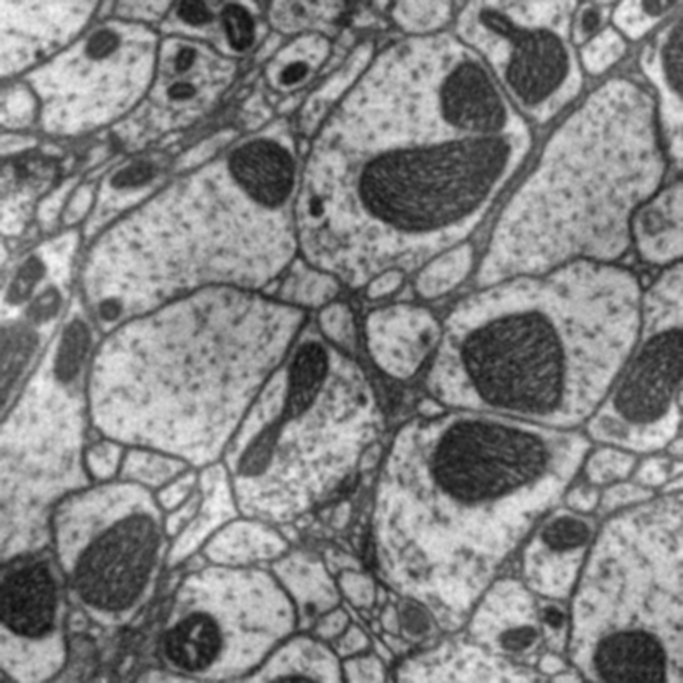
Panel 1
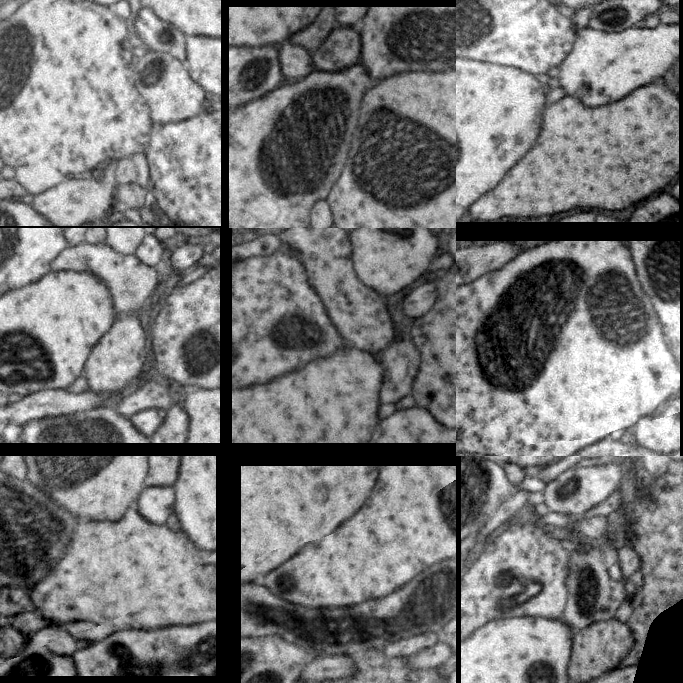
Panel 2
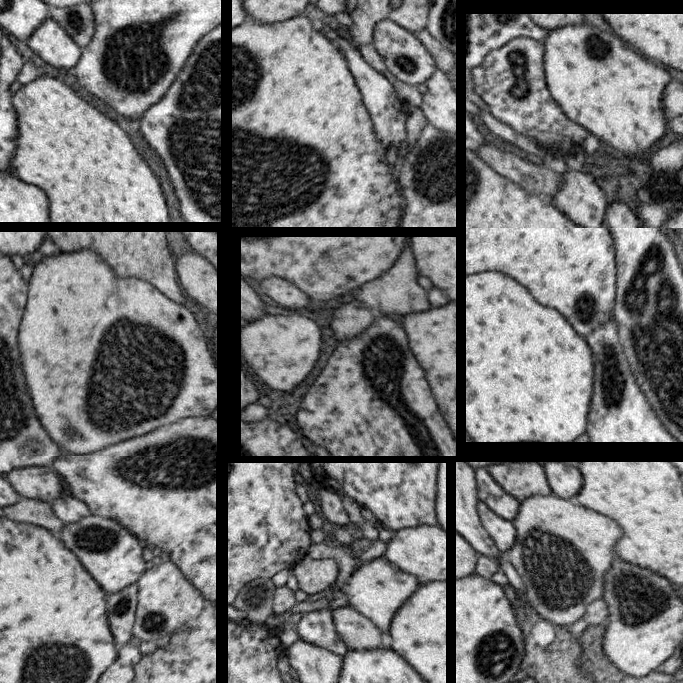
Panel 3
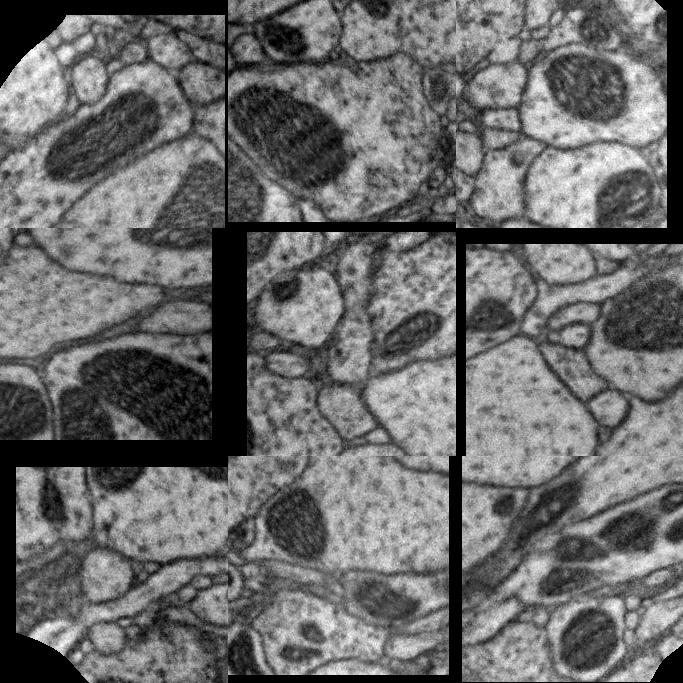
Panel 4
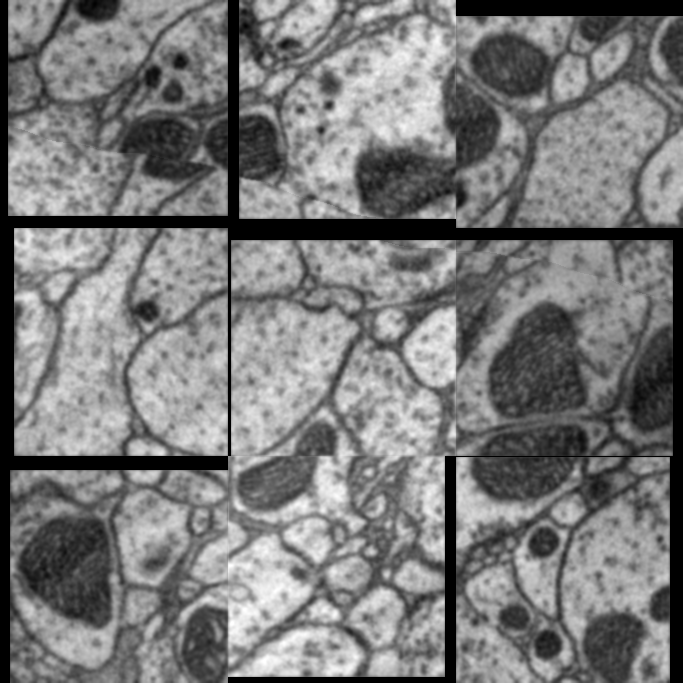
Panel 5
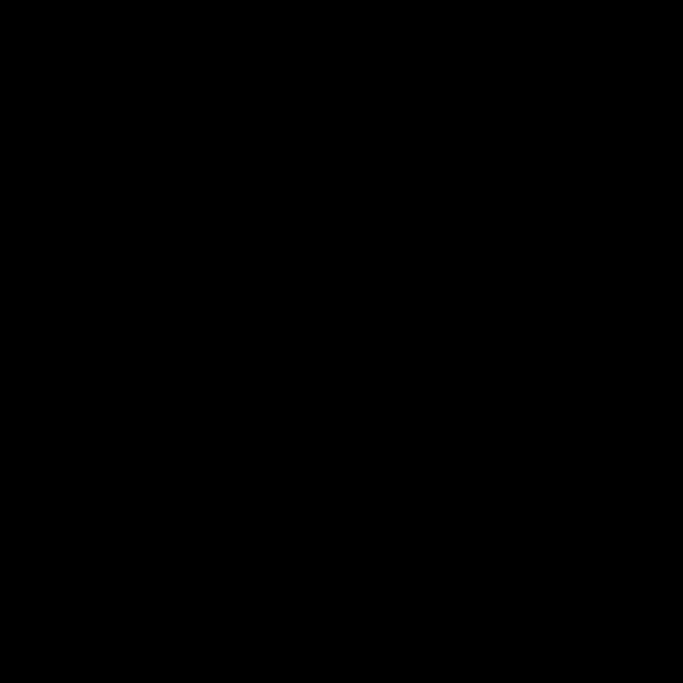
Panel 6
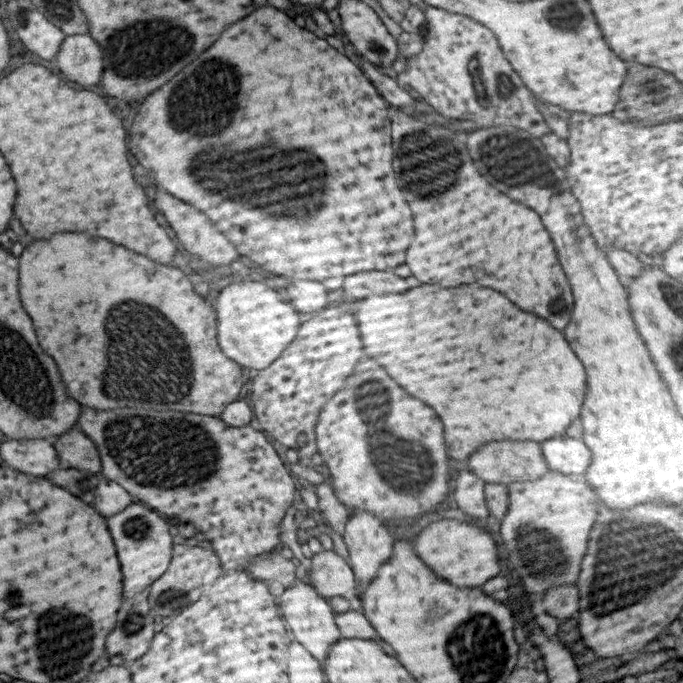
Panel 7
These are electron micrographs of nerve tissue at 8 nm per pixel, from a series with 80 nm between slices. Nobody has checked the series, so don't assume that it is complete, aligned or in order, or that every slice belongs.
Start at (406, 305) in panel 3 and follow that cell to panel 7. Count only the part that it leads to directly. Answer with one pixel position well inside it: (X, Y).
(389, 284)

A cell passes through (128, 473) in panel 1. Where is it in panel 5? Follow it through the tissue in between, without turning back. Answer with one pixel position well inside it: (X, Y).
(201, 490)

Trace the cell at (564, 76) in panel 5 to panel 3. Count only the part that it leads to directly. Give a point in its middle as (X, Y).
(50, 42)

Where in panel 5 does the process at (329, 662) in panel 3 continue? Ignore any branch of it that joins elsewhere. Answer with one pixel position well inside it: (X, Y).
(375, 618)

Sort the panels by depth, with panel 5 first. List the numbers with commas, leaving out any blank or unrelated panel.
5, 7, 2, 4, 1, 3

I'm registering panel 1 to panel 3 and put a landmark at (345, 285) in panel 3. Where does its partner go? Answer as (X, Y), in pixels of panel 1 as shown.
(342, 274)

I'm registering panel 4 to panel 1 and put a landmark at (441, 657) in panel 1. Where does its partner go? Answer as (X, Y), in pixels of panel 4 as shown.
(438, 44)

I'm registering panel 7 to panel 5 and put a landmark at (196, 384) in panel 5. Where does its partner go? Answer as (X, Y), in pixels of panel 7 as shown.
(510, 366)

